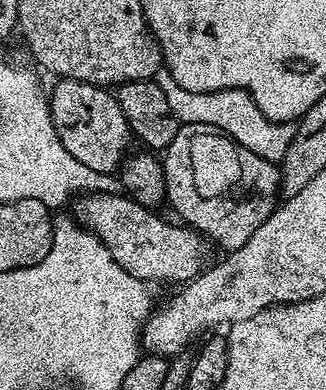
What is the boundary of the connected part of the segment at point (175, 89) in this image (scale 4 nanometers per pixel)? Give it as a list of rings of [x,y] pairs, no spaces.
[[[165,66],[158,69],[153,80],[160,86],[160,90],[164,90],[164,95],[168,98],[168,106],[172,106],[172,114],[176,114],[179,125],[212,126],[217,132],[224,133],[240,146],[244,146],[244,150],[252,150],[252,154],[260,154],[260,158],[275,162],[282,161],[288,146],[292,146],[295,125],[287,121],[269,120],[260,110],[260,106],[256,106],[250,93],[243,88],[229,88],[215,92],[184,90],[184,86],[180,86],[180,82],[172,78],[172,74]]]

